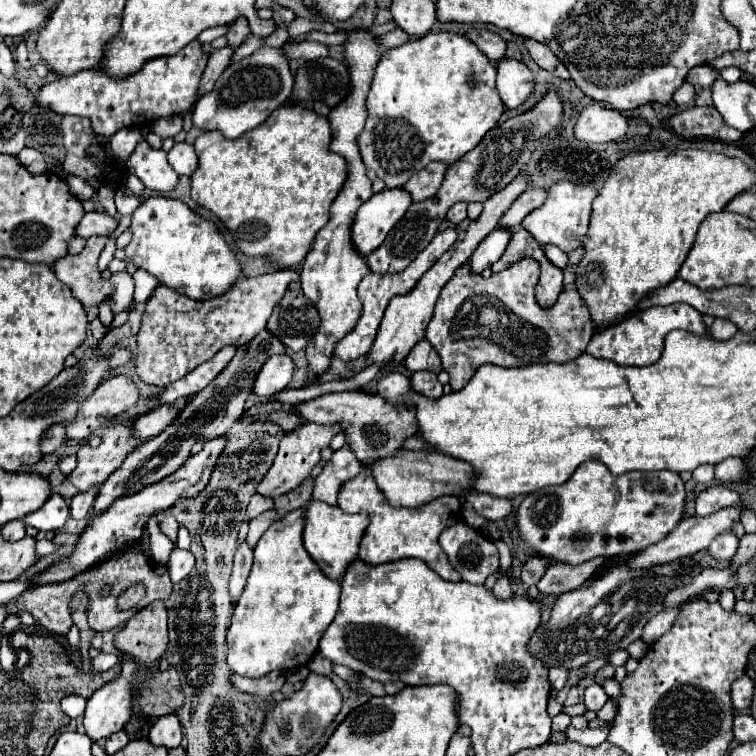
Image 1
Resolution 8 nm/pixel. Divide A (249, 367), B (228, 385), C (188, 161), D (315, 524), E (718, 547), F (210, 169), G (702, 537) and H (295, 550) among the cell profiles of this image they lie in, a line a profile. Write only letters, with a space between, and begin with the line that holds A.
A B
C
D
E
F
G
H

